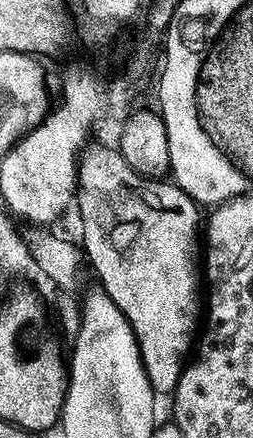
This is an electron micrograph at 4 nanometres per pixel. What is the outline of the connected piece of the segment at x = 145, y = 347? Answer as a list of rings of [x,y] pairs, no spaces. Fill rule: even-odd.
[[[94,143],[80,154],[76,188],[79,223],[83,226],[81,246],[86,262],[90,270],[91,267],[95,270],[101,290],[121,313],[125,313],[139,342],[139,352],[156,396],[170,396],[181,381],[181,373],[192,354],[197,339],[195,326],[201,323],[198,295],[201,263],[195,260],[195,250],[201,247],[200,204],[190,199],[174,181],[141,176],[126,163],[120,150]]]

